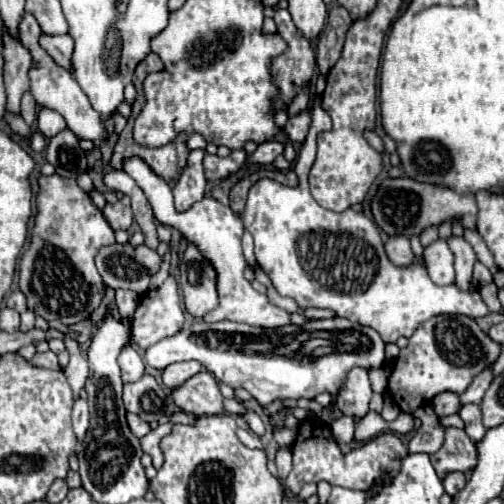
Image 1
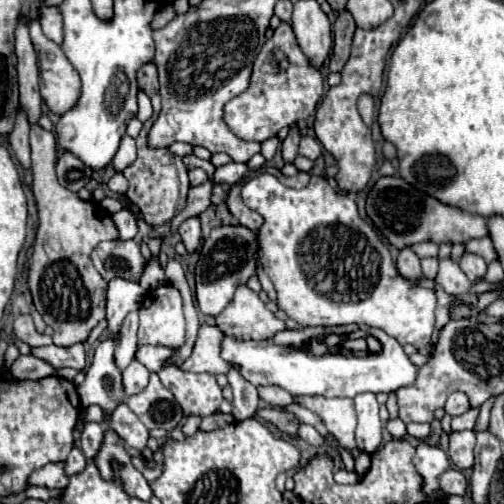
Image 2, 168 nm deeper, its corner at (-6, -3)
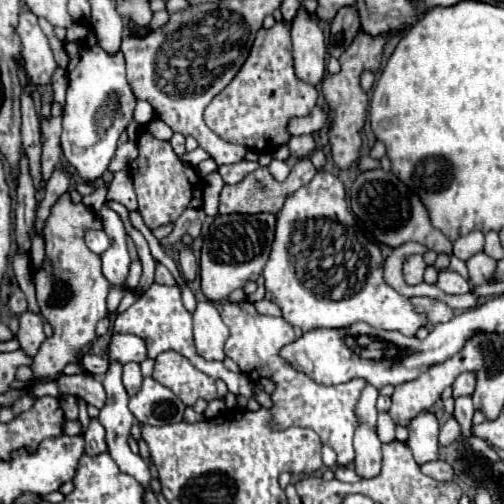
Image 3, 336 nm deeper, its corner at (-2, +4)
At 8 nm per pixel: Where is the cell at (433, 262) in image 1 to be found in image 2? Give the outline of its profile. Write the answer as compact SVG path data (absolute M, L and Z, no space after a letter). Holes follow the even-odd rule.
M451 257L439 259L439 273L435 277L435 283L441 285L451 295L465 295L473 285L473 281L467 279L467 275Z

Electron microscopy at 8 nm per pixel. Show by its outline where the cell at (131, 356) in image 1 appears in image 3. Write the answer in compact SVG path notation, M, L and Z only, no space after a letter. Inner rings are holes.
M135 362L125 364L123 366L123 386L129 396L135 396L135 392L139 392L141 382L143 382L143 376L141 376L139 364L135 364Z

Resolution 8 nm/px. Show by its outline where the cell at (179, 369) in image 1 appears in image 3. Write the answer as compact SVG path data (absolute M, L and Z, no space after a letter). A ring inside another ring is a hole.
M211 300L197 302L193 326L197 352L207 360L223 360L225 358L223 344L229 336L229 328L223 324L217 306Z

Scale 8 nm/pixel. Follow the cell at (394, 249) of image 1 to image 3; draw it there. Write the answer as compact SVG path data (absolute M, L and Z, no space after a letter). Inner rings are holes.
M409 256L403 264L403 276L405 276L405 282L415 286L415 284L421 284L423 282L423 272L425 272L425 262L421 256Z

